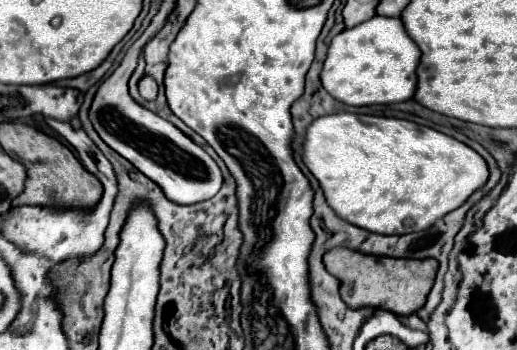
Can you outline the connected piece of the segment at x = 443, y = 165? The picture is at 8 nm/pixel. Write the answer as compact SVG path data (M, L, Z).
M356 113L318 117L306 131L304 163L320 181L326 201L338 217L380 235L406 235L428 229L446 213L458 209L458 205L464 205L468 197L482 189L490 177L486 161L472 147L440 131L406 119Z

